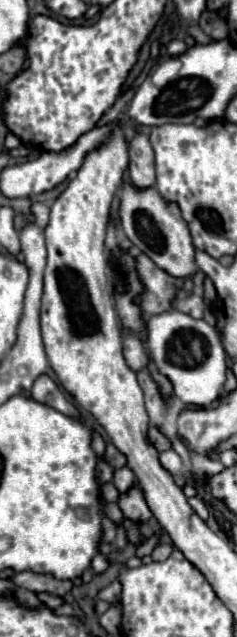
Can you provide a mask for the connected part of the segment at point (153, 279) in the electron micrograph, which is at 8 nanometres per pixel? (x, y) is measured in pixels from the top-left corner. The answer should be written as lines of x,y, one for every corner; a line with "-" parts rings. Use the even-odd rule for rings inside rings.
146,255
138,257
138,273
142,277
142,283
146,285
146,293
142,293
140,297
140,307
144,315
152,317
170,311
170,299
176,295
174,285
178,285
180,281
158,269
154,261
150,261

